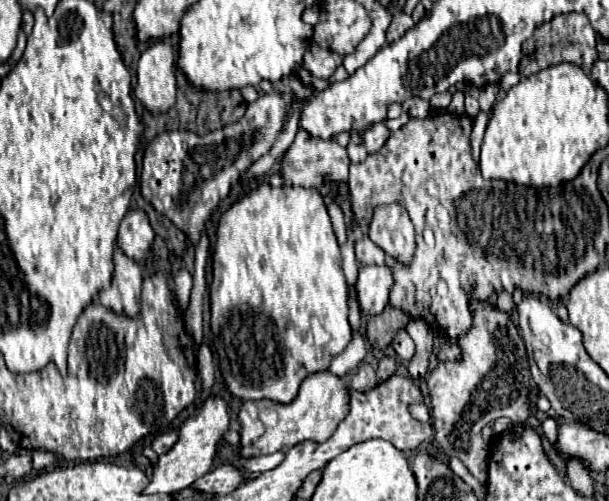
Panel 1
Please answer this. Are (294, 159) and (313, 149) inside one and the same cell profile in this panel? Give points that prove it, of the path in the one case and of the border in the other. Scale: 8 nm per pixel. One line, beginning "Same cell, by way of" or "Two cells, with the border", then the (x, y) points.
Same cell, by way of (302, 149)

